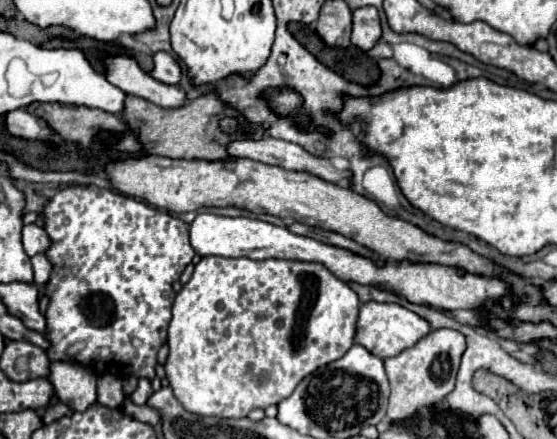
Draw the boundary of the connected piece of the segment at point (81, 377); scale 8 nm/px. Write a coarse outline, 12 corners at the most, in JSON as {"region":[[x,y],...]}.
{"region":[[53,362],[55,396],[83,412],[95,400],[95,374],[87,366]]}

